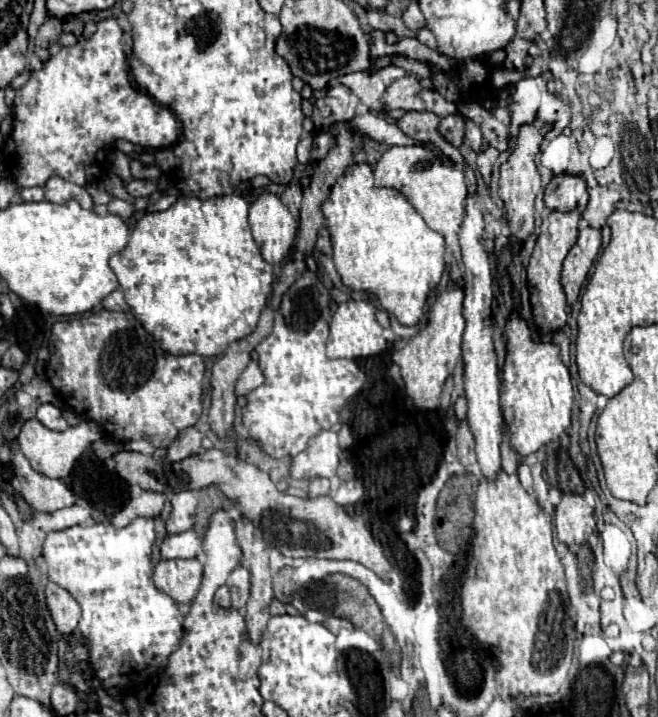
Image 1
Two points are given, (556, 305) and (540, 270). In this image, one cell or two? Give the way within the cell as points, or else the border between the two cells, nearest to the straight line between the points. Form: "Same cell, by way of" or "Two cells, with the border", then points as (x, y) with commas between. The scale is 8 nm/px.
Same cell, by way of (547, 291)

